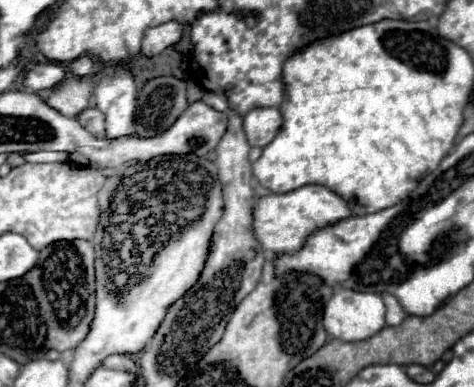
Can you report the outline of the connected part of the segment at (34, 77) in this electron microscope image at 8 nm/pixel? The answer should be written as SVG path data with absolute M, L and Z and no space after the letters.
M46 63L46 65L36 65L24 79L26 87L32 87L32 91L42 91L42 89L54 89L60 81L64 81L64 67L56 63Z

